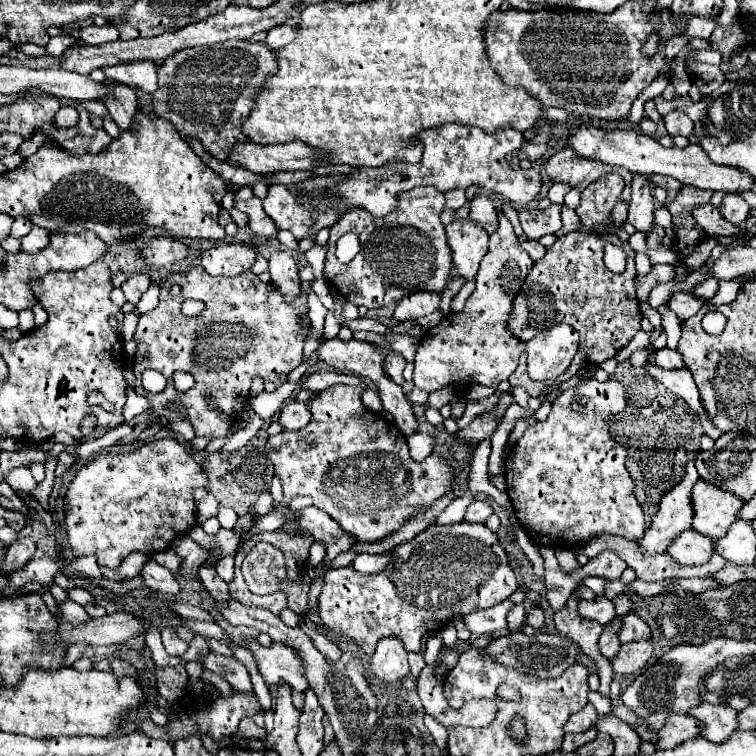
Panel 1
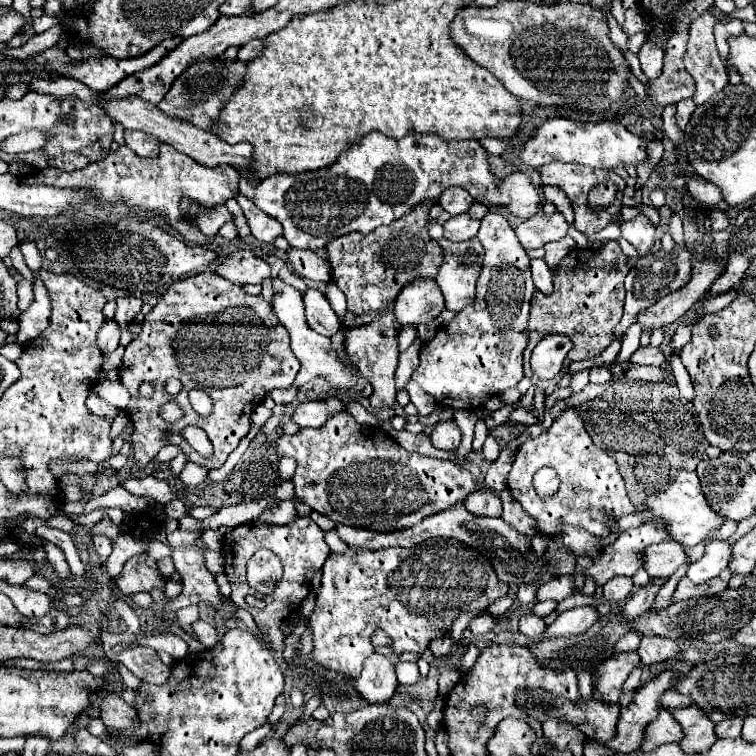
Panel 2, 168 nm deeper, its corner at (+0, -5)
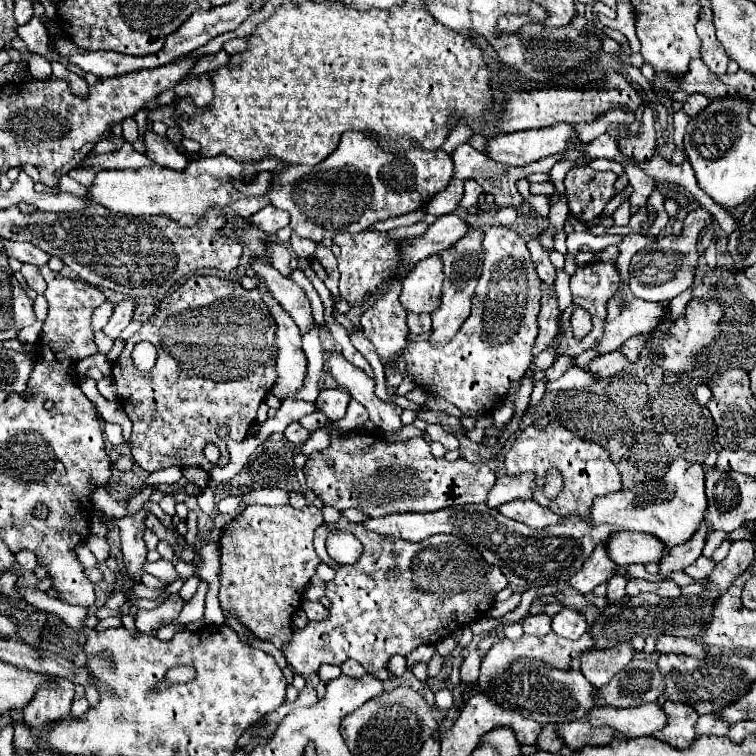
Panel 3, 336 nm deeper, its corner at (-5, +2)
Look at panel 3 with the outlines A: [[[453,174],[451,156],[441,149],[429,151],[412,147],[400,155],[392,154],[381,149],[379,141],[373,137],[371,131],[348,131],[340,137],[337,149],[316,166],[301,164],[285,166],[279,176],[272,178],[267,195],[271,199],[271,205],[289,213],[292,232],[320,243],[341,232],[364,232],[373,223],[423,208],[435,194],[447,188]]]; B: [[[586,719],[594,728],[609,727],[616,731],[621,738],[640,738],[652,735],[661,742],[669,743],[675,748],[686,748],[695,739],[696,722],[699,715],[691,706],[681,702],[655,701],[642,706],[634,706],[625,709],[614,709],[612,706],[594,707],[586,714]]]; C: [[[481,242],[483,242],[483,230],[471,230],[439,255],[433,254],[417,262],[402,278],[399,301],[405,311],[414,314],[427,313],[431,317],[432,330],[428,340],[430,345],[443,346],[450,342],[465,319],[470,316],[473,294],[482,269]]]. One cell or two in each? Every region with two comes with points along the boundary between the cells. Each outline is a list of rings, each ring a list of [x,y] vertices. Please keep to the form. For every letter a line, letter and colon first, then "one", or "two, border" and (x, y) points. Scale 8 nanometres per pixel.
A: one
B: two, border (661, 702), (665, 723), (652, 735)
C: two, border (439, 255), (442, 262), (443, 281), (440, 301), (430, 315)

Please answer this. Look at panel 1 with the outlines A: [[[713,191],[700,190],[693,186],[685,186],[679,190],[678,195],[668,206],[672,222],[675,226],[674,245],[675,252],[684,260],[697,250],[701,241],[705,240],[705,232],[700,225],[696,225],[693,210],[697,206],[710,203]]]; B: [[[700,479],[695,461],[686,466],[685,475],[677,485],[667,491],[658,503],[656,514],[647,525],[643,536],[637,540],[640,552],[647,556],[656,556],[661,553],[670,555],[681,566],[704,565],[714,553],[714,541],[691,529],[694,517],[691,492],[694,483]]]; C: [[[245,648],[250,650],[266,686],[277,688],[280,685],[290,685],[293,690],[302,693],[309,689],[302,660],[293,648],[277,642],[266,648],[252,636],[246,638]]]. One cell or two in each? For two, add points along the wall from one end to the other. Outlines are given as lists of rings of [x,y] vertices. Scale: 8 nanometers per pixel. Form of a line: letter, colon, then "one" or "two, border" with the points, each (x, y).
A: one
B: two, border (690, 529), (682, 531), (665, 548), (665, 552)
C: one

